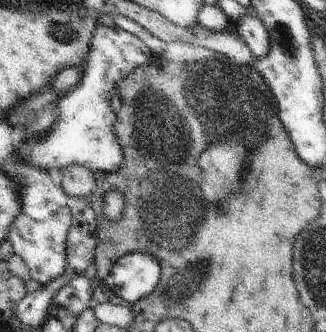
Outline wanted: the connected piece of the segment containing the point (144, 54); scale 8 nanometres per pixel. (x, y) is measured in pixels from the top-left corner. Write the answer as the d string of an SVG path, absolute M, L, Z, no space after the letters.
M99 23L90 42L89 58L85 62L86 70L82 74L79 86L58 100L56 104L59 111L58 119L52 124L48 133L42 139L33 137L19 145L16 150L16 158L31 167L36 166L47 172L49 172L49 168L59 168L62 171L71 165L79 165L90 170L96 176L97 173L118 173L122 169L124 152L115 132L114 124L117 117L111 106L111 90L136 68L147 65L153 58L151 49L134 34L129 34L117 26L108 28Z

